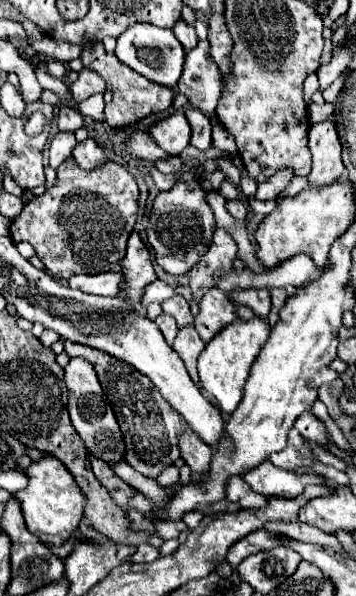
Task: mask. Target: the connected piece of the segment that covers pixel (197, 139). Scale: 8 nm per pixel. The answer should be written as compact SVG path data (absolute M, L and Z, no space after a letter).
M186 109L184 111L190 127L192 127L192 137L190 137L190 145L198 147L198 149L208 149L212 145L212 123L210 117L204 115L198 109Z

